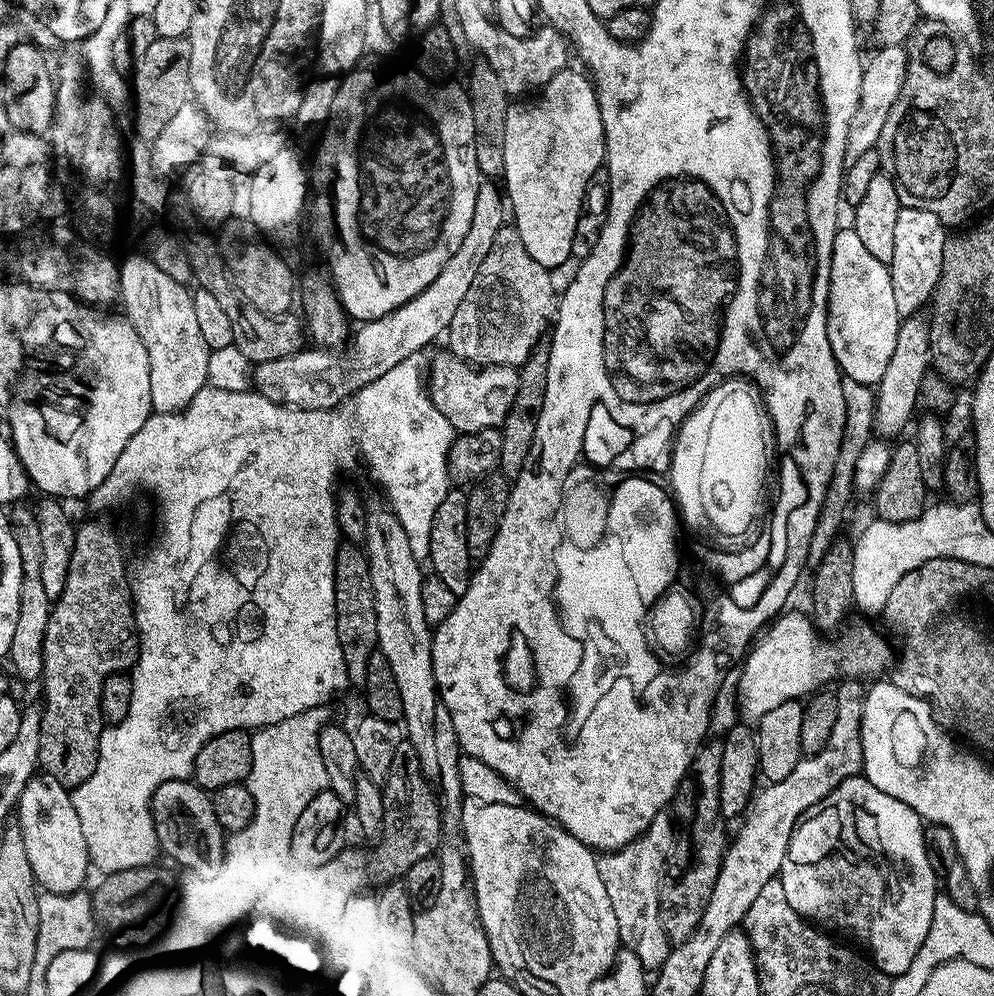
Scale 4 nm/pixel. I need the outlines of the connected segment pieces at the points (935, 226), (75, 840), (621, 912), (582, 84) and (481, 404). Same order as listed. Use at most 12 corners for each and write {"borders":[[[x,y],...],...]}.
{"borders":[[[901,207],[890,265],[898,314],[933,297],[946,226]],[[26,782],[14,816],[37,885],[83,889],[90,861],[69,789]],[[662,811],[596,861],[621,945],[646,970],[670,951],[659,892],[674,848]],[[563,68],[506,110],[502,184],[530,258],[572,256],[606,160],[596,89]],[[444,350],[428,397],[460,434],[499,428],[519,371]]]}

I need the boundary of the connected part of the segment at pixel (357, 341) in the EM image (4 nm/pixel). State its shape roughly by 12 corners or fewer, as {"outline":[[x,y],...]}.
{"outline":[[501,189],[426,290],[363,321],[339,350],[255,365],[255,391],[338,408],[441,339],[498,230]]}

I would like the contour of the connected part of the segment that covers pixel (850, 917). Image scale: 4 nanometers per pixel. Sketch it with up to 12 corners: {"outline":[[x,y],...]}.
{"outline":[[863,775],[792,831],[813,925],[904,978],[938,877],[913,808]]}

